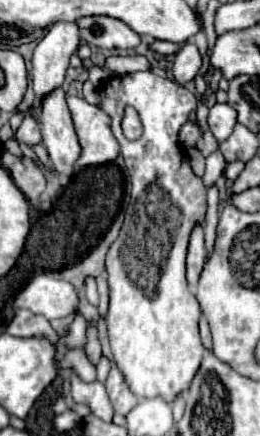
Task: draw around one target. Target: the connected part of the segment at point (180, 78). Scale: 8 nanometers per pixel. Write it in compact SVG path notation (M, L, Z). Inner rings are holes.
M186 41L182 45L182 49L176 53L174 57L174 65L172 65L172 73L176 77L178 83L186 83L192 81L198 71L202 67L202 55L198 51L198 47L192 41Z

